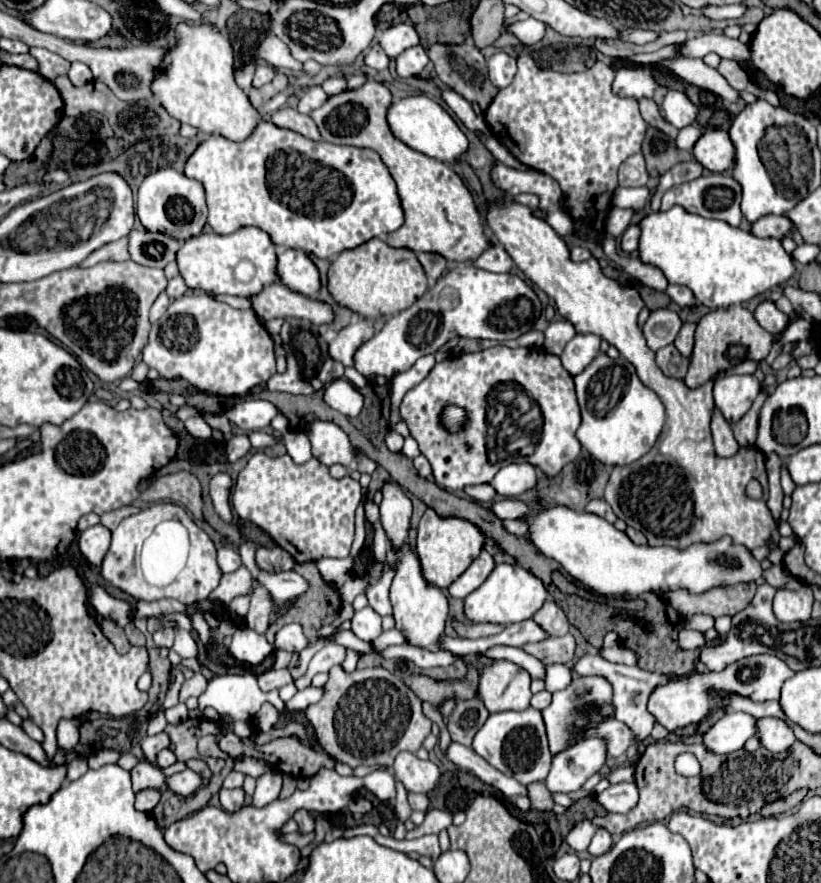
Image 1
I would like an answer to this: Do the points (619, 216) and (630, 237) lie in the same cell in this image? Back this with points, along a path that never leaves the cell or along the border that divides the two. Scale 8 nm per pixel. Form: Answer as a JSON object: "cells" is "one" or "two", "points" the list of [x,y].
{"cells":"two","points":[[617,240],[620,239],[620,237],[623,235],[623,232],[627,229],[627,226],[629,226],[629,224],[632,223],[633,220],[635,220]]}

